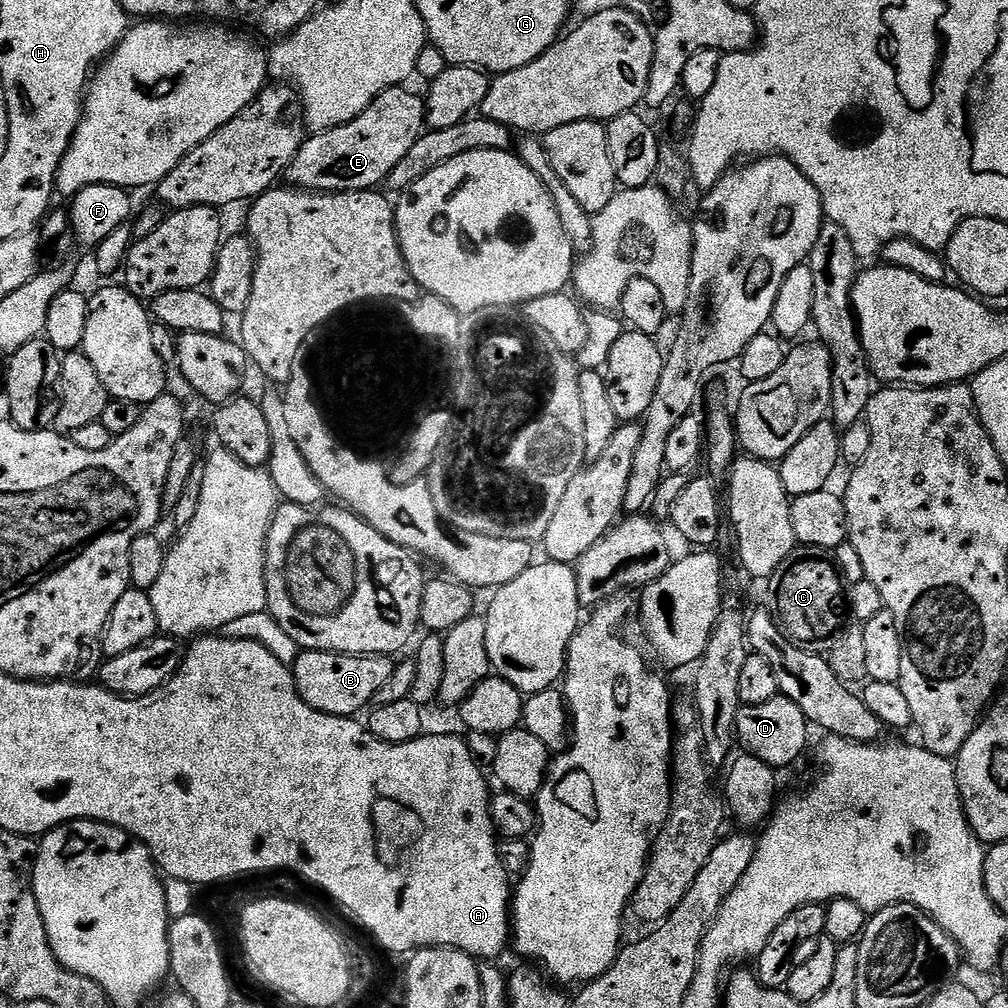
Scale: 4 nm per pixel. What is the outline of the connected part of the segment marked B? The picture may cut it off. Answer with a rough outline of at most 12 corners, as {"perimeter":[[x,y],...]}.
{"perimeter":[[301,651],[298,694],[331,716],[363,713],[392,656]]}

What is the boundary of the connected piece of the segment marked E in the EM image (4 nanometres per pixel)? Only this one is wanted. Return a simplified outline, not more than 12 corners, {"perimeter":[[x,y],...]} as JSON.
{"perimeter":[[386,90],[309,135],[287,179],[305,192],[379,189],[426,131],[425,97]]}

